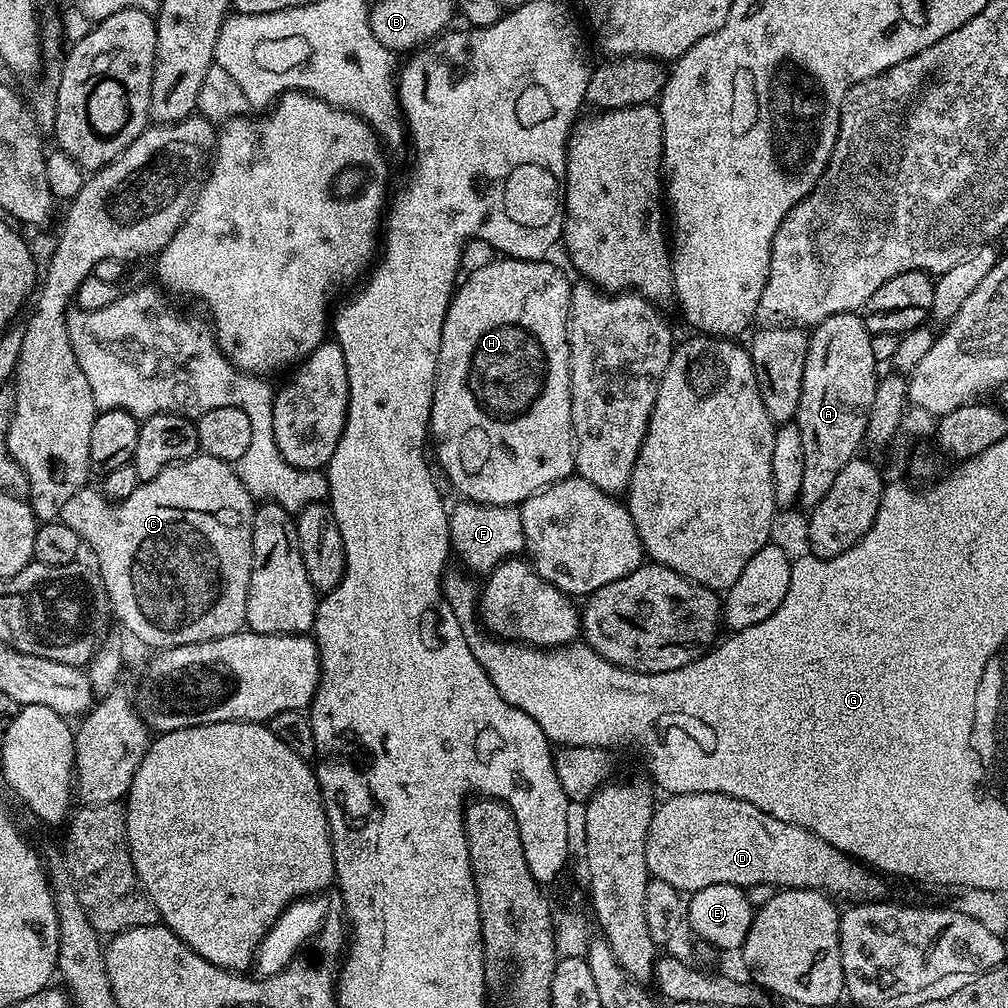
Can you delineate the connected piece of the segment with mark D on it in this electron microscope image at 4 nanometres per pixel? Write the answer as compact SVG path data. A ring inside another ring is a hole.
M717 792L669 795L655 805L650 830L646 838L646 862L648 871L662 882L670 882L679 892L691 894L706 886L736 884L745 890L756 884L773 884L777 890L785 888L809 888L825 892L837 901L851 902L853 905L874 904L885 899L888 888L881 873L852 859L846 852L840 852L830 842L818 838L802 826L782 822L782 818L770 818L758 806L730 798Z

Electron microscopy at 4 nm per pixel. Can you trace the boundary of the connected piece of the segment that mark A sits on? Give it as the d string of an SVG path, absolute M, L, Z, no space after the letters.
M859 311L834 314L811 329L808 338L808 353L806 354L806 370L802 374L802 398L798 402L798 414L794 421L798 426L798 430L802 430L804 465L802 466L802 490L800 491L799 503L801 505L805 504L805 509L811 510L815 508L818 502L822 502L822 498L826 498L826 493L829 492L830 486L834 486L834 478L838 478L838 473L842 471L842 466L846 466L846 462L853 460L857 453L859 453L856 451L859 450L860 444L863 445L865 443L864 435L866 434L866 426L868 425L870 402L874 402L874 390L876 389L878 379L878 365L874 358L874 349L870 347L872 337L873 334L870 330L866 330L866 322Z

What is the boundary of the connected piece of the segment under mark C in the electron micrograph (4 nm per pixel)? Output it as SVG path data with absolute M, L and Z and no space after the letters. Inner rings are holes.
M197 454L188 460L182 460L178 464L172 464L166 470L162 470L154 478L143 481L134 494L125 500L115 502L105 498L99 487L85 486L76 494L66 498L66 506L60 508L58 519L70 530L77 532L85 545L92 547L92 552L98 559L104 560L104 572L102 571L102 583L104 591L108 594L108 603L113 617L120 619L120 624L136 640L149 644L152 650L163 650L174 646L186 646L206 642L214 638L229 636L241 631L245 627L244 615L246 614L246 598L250 590L250 570L252 569L252 513L254 511L254 497L244 489L238 478L235 467L218 458L210 458L203 454Z

